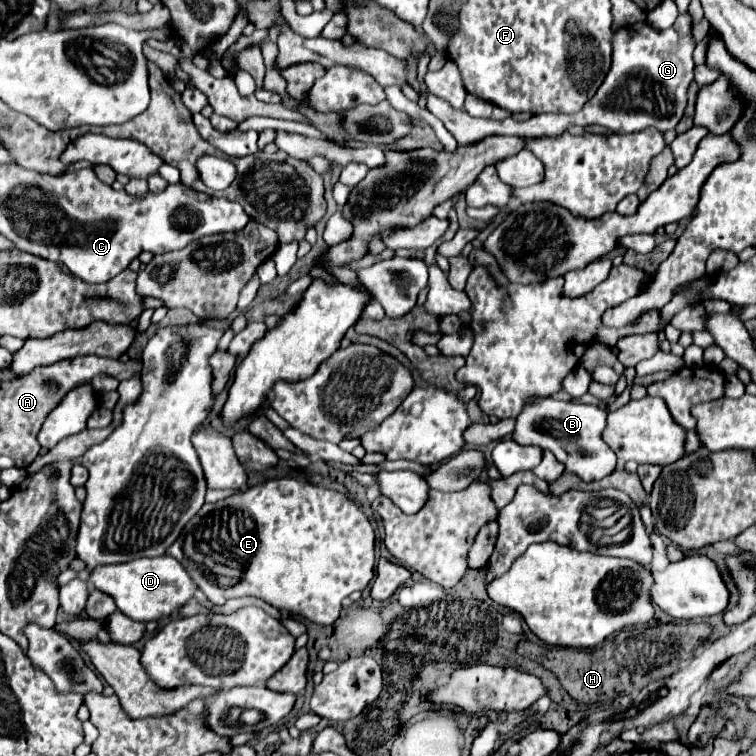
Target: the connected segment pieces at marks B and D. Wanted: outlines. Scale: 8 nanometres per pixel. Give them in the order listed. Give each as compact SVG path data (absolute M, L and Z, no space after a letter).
M537 398L535 402L529 402L525 406L523 414L517 416L517 426L513 430L513 436L515 436L515 442L519 442L519 444L543 446L543 450L553 452L565 464L567 472L577 474L585 482L595 482L595 480L605 478L607 474L611 474L617 468L617 454L601 438L605 424L607 424L607 412L595 404L585 404L585 402L577 402L577 400L559 402L553 398Z
M167 554L159 558L137 558L135 562L125 564L97 566L91 572L89 580L95 584L95 588L113 596L117 608L137 622L169 618L171 614L177 614L183 608L183 604L189 602L197 592L197 584L191 580L183 564L179 564L179 560Z

